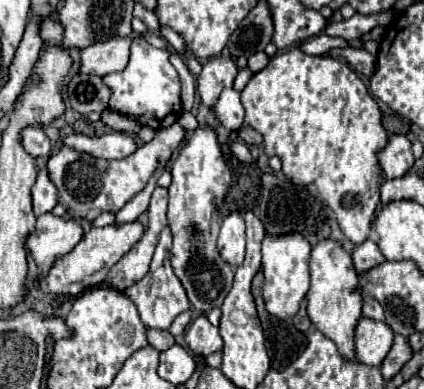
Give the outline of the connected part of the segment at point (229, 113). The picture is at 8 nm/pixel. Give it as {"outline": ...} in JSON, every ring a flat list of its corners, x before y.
{"outline":[[225,88,213,106,213,114,227,130,239,130,245,114,241,106,241,94,233,88]]}

